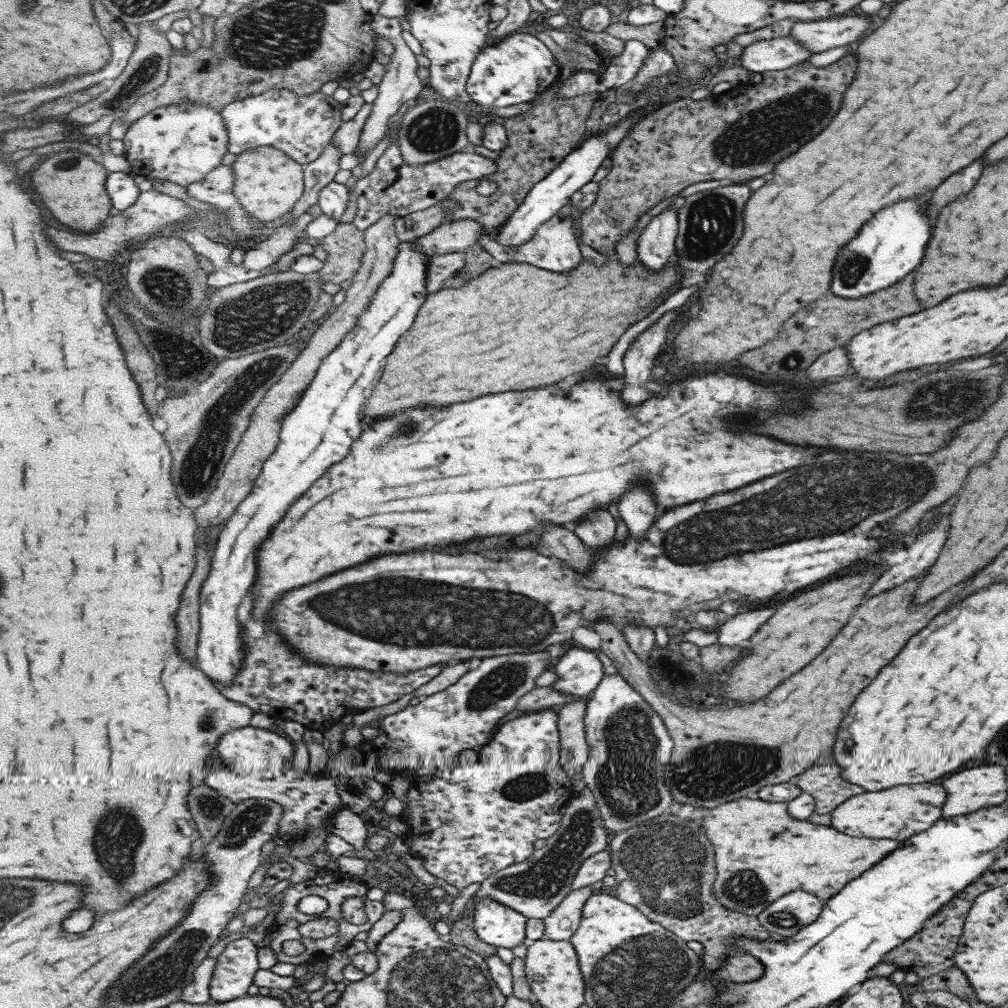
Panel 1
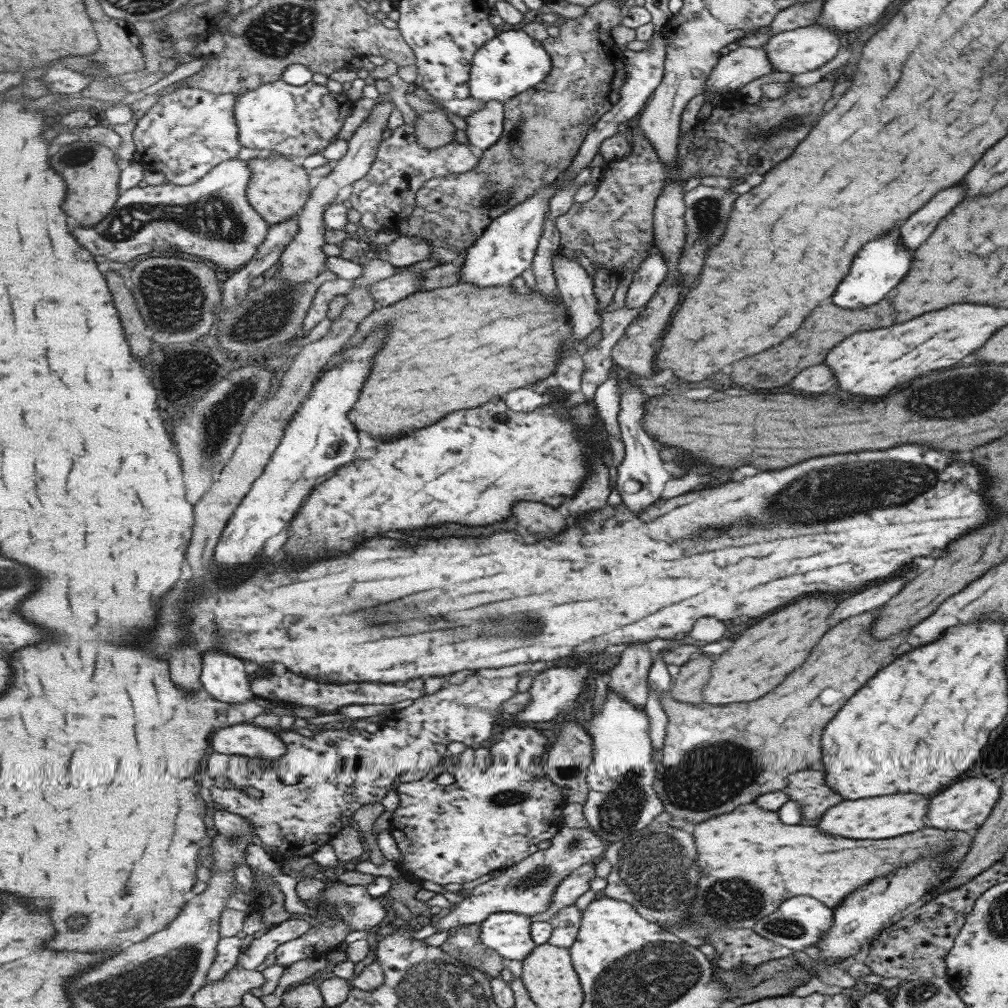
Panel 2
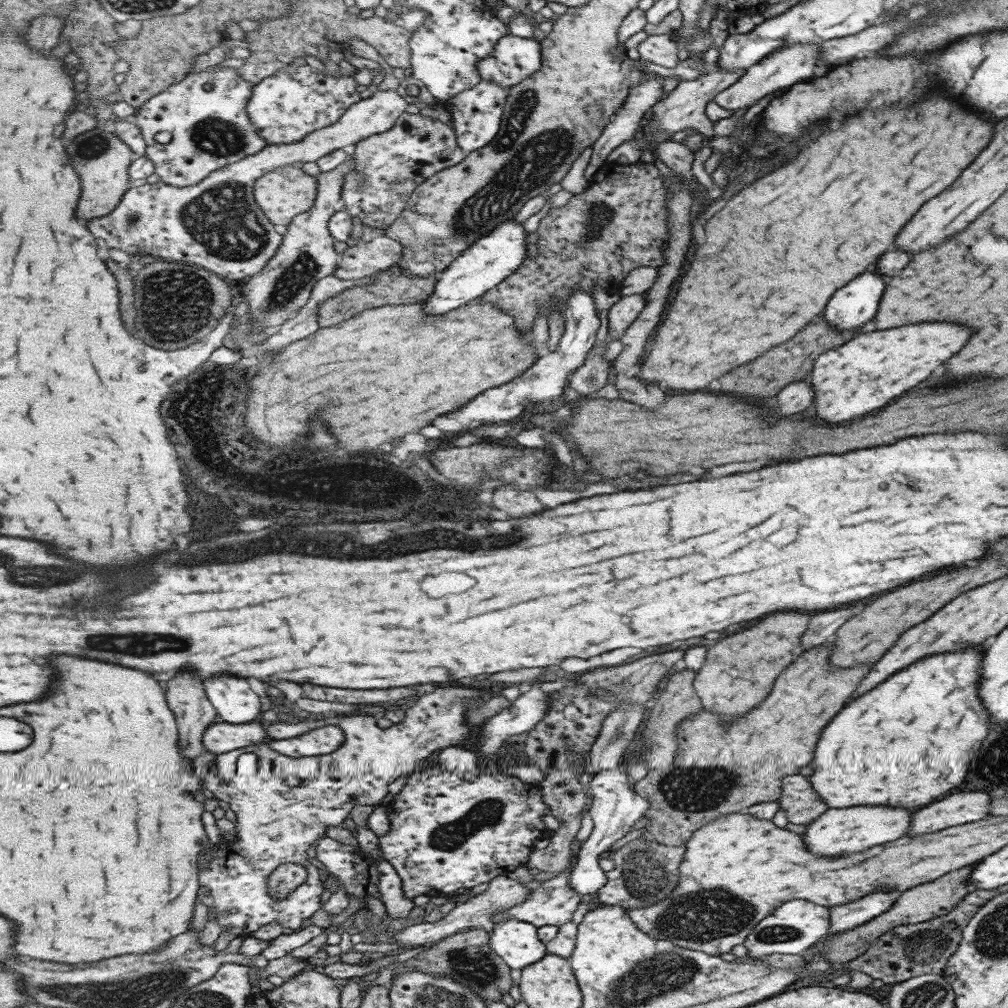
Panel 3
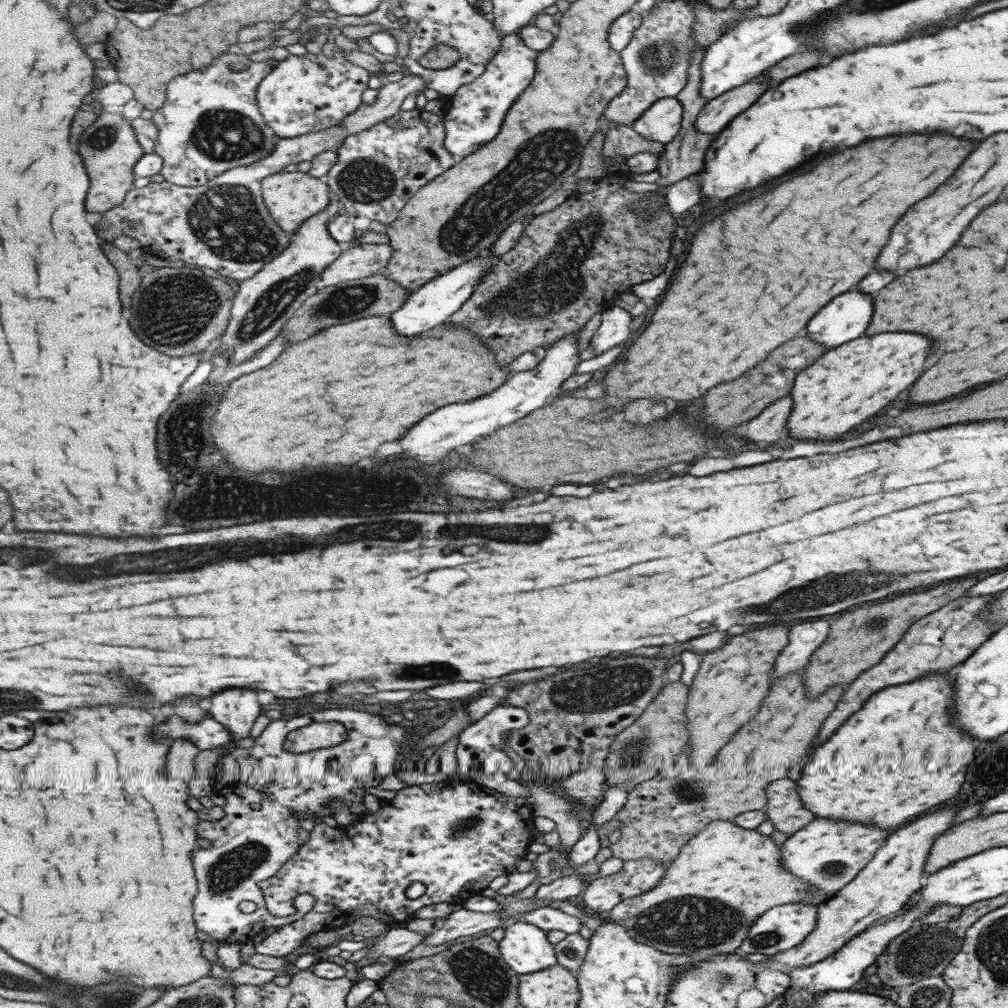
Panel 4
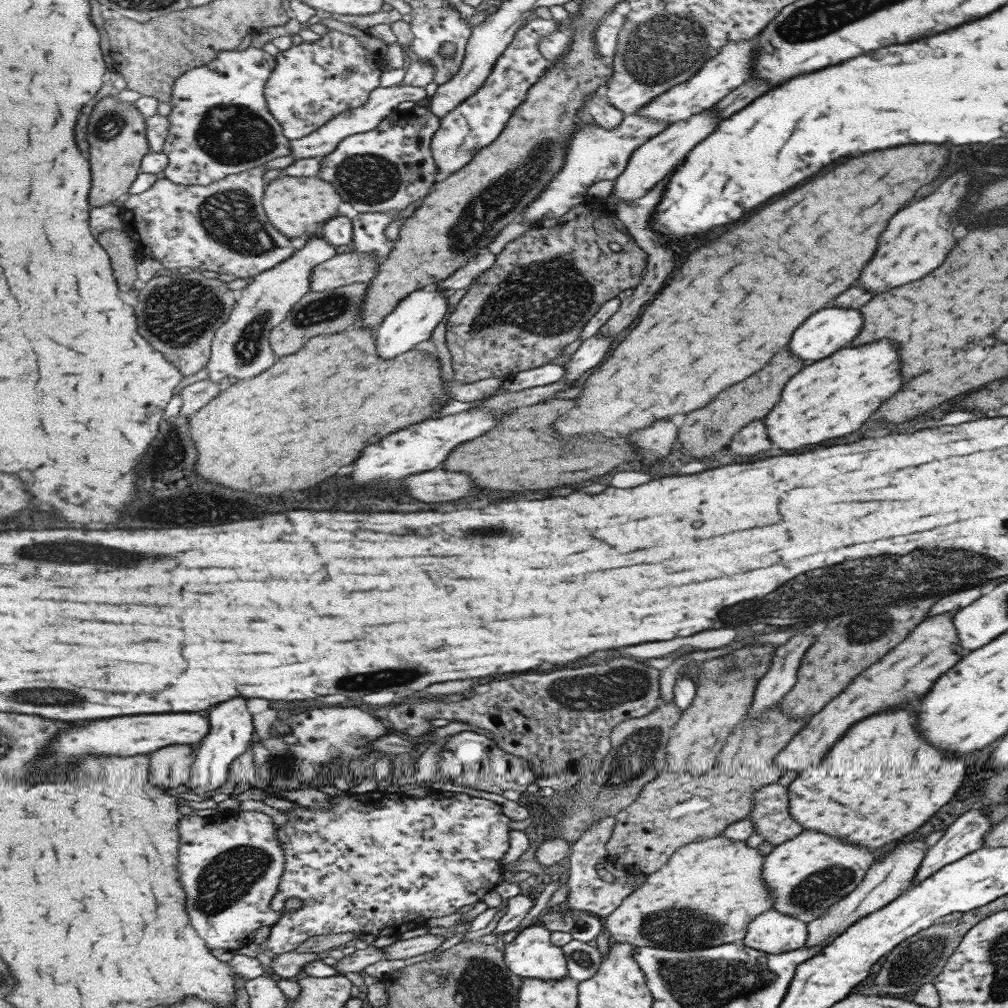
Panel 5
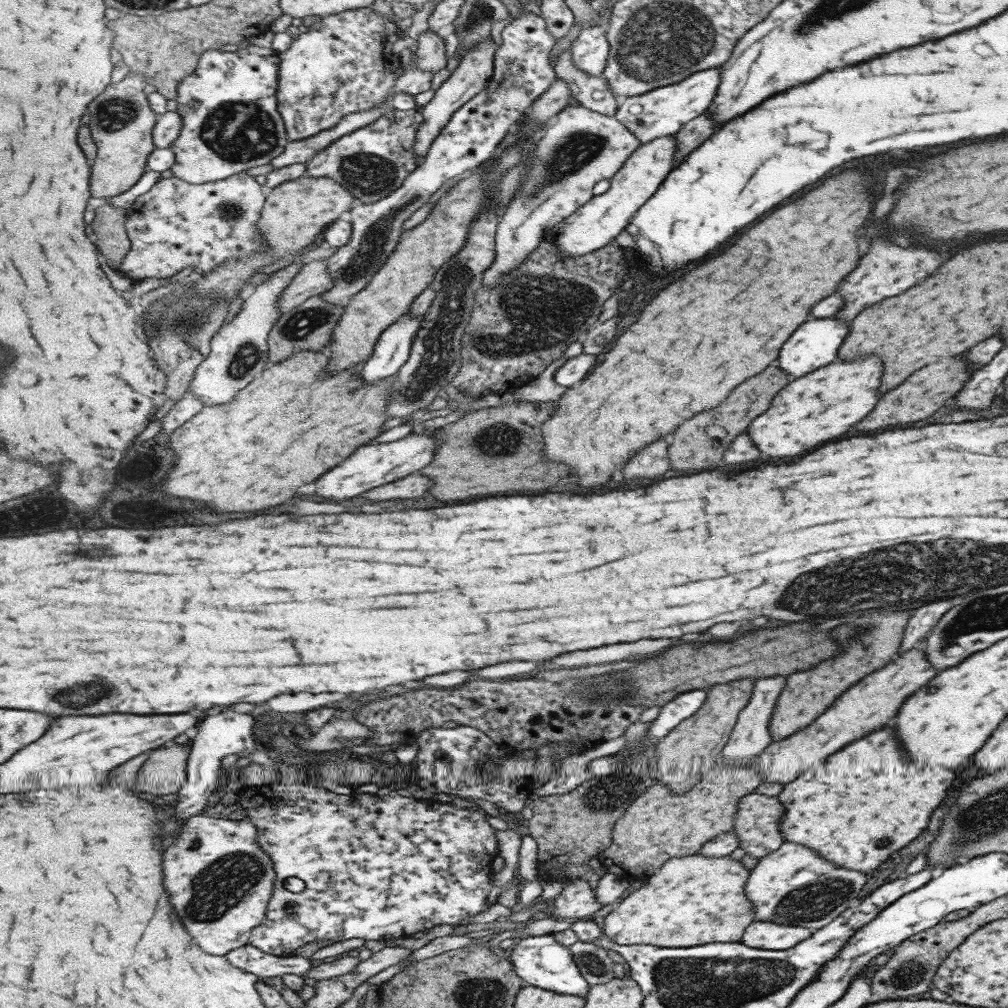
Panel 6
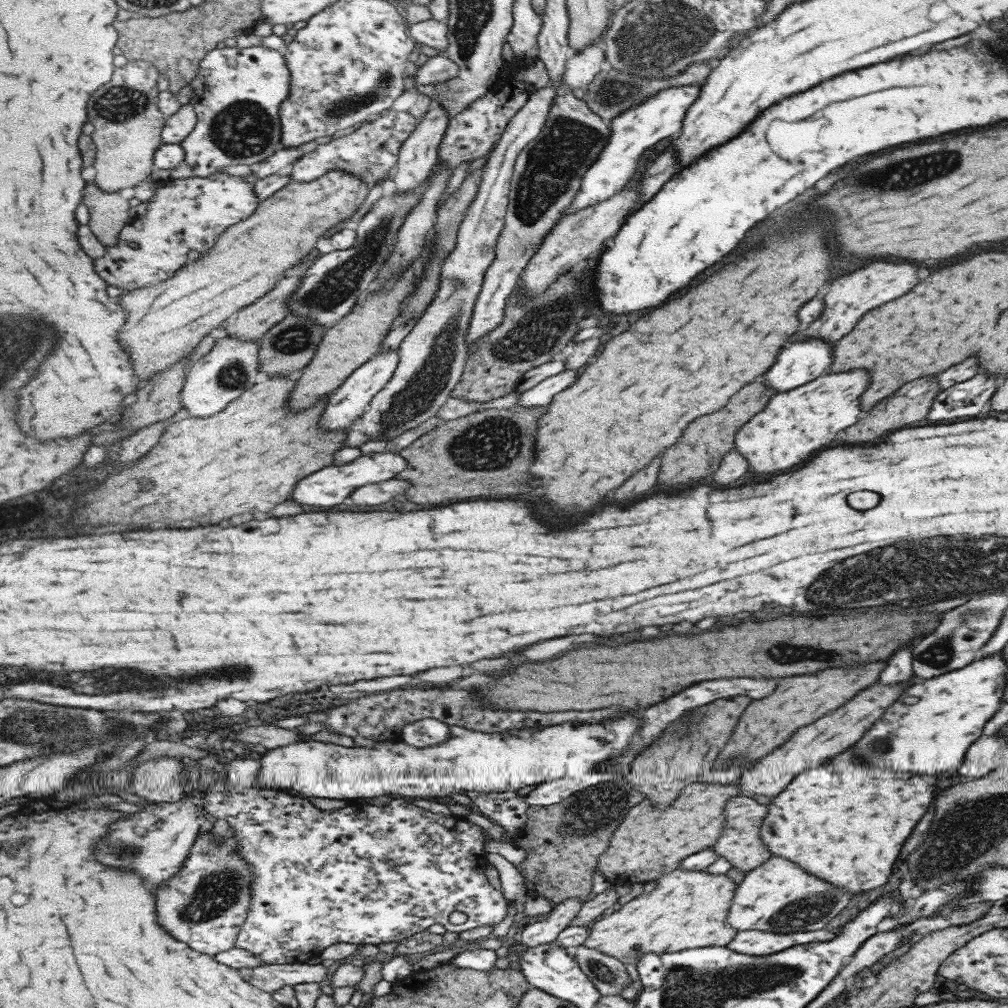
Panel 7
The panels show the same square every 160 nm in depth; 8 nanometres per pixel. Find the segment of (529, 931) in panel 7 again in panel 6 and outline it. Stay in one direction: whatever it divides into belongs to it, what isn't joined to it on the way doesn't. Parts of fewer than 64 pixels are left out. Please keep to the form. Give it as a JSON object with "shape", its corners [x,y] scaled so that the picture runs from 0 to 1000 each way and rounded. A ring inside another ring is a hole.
{"shape":[[[582,869],[570,872],[559,881],[548,894],[547,907],[563,913],[582,912],[596,901],[598,898],[592,891],[591,881],[586,881]]]}

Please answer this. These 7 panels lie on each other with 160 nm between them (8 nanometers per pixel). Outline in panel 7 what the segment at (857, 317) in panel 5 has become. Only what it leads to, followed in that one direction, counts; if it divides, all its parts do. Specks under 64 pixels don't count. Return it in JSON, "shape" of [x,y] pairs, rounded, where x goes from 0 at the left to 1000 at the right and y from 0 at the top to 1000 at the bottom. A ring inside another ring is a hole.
{"shape":[[[804,335],[775,345],[769,361],[759,369],[759,379],[769,390],[791,385],[820,369],[825,358],[824,341]]]}

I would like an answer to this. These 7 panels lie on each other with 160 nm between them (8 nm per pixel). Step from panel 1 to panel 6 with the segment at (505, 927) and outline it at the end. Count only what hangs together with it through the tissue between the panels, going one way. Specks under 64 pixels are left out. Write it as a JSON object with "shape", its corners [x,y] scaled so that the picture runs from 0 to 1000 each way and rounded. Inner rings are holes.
{"shape":[[[550,928],[520,929],[512,934],[503,948],[511,958],[511,965],[524,977],[555,986],[577,988],[579,991],[585,987],[586,976],[574,963],[573,954],[570,953],[566,940],[555,937]]]}

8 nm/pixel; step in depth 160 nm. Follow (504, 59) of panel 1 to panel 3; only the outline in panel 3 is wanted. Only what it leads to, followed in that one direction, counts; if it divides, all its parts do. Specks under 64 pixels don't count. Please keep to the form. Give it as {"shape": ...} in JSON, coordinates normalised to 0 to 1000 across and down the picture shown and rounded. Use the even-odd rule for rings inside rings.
{"shape":[[[504,34],[491,47],[491,56],[475,62],[478,79],[509,87],[538,68],[538,44],[529,38]]]}

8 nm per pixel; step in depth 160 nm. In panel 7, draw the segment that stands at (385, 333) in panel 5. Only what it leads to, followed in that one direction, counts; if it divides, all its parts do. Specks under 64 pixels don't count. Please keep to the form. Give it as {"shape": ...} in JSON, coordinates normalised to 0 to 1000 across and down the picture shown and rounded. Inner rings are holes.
{"shape":[[[397,343],[395,346],[389,346],[385,349],[376,349],[366,360],[356,364],[338,384],[327,392],[326,403],[324,403],[324,409],[322,409],[318,425],[322,428],[335,428],[354,424],[358,413],[364,409],[372,392],[383,384],[383,381],[392,371],[396,360]]]}

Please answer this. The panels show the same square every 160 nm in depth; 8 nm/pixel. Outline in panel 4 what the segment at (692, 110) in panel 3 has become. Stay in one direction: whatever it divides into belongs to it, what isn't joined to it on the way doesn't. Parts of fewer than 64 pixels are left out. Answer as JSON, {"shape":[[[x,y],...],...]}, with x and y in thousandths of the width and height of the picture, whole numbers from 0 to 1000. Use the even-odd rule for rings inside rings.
{"shape":[[[662,96],[641,107],[626,127],[642,139],[660,143],[674,131],[676,115],[676,103],[670,96]]]}

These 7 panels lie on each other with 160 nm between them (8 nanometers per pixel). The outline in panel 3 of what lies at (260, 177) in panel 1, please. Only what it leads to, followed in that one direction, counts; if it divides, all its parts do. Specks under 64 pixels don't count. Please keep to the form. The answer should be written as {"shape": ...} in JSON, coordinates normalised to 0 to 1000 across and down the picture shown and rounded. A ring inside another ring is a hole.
{"shape":[[[285,164],[260,175],[253,184],[252,195],[271,222],[281,222],[286,225],[294,214],[312,205],[313,197],[315,196],[315,176],[307,175],[299,167]]]}

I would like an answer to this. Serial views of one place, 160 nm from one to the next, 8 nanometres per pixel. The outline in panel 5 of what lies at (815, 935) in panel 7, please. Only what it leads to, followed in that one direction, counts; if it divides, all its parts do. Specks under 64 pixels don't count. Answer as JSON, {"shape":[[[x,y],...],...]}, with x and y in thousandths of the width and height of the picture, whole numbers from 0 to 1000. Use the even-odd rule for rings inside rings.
{"shape":[[[767,902],[746,911],[740,921],[735,936],[760,946],[784,944],[800,937],[800,917]]]}

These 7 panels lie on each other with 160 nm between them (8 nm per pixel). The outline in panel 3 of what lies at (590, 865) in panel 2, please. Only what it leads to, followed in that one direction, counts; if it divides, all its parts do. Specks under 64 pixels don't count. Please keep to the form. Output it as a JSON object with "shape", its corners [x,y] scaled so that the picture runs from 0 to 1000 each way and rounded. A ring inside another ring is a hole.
{"shape":[[[566,862],[547,869],[544,873],[535,877],[530,885],[527,886],[524,893],[519,897],[514,897],[505,903],[500,903],[490,909],[490,917],[501,912],[515,912],[526,915],[531,919],[551,918],[557,919],[568,913],[574,897],[576,897],[576,888],[573,883],[568,883],[565,880]]]}

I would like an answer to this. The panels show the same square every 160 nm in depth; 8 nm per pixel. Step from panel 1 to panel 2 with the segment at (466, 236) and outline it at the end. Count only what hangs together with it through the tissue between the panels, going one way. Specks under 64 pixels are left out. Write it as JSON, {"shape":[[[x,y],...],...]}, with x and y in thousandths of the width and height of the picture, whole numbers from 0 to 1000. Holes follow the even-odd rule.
{"shape":[[[398,233],[384,245],[386,258],[396,266],[414,262],[429,253],[429,246],[422,237]]]}

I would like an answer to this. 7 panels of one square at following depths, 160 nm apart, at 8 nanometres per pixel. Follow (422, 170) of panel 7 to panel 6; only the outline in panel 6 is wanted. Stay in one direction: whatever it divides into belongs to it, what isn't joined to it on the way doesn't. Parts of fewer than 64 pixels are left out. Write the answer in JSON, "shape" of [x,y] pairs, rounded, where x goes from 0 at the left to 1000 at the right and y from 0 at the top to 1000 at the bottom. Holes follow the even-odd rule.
{"shape":[[[485,39],[473,46],[457,58],[454,66],[449,70],[446,76],[432,90],[430,97],[420,106],[422,122],[415,130],[415,138],[412,142],[413,152],[415,153],[415,163],[418,165],[424,152],[427,150],[428,144],[438,133],[439,127],[446,123],[448,115],[460,103],[466,101],[473,95],[479,94],[483,84],[490,74],[491,57],[495,51],[495,44],[491,40]]]}

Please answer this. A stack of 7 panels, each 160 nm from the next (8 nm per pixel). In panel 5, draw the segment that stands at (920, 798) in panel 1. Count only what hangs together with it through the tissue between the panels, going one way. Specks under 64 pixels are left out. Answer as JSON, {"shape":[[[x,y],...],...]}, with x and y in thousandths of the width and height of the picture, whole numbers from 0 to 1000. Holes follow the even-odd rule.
{"shape":[[[797,823],[791,829],[767,840],[758,849],[755,871],[766,887],[766,901],[801,917],[813,910],[819,901],[842,887],[864,859],[863,843],[844,839],[814,825]]]}

